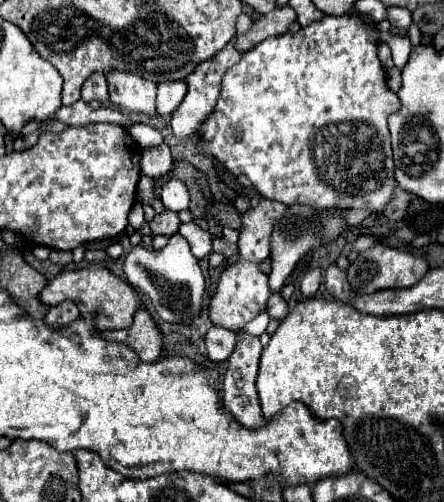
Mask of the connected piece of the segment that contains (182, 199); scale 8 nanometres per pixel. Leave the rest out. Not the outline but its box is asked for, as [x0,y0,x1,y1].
[160,178,190,212]

